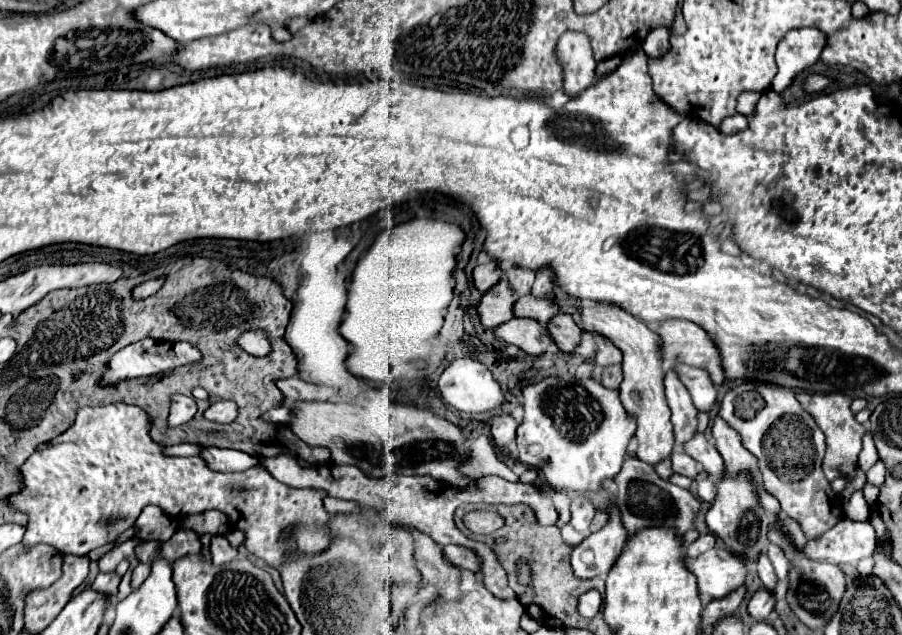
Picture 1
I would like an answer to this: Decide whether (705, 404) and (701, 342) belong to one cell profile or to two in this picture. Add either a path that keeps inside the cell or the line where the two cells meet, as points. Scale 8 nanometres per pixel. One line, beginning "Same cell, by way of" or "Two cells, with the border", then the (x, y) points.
Two cells, with the border (678, 363), (685, 363), (689, 364), (689, 366), (704, 368), (709, 373), (709, 376), (711, 377), (713, 384), (719, 389)

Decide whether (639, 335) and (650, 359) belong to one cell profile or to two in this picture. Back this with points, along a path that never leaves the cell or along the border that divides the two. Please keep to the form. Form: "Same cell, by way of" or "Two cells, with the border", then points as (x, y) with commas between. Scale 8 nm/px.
Same cell, by way of (644, 346)

